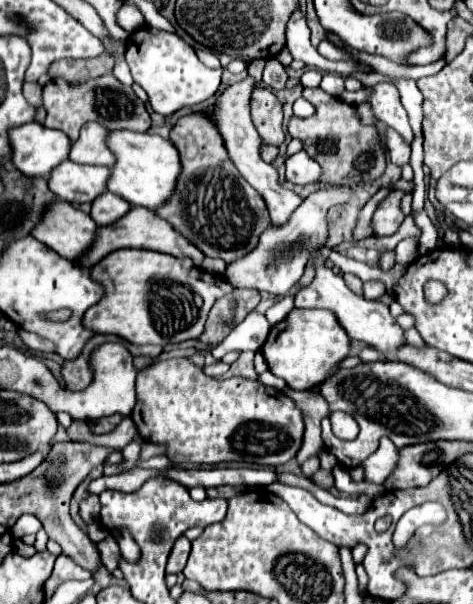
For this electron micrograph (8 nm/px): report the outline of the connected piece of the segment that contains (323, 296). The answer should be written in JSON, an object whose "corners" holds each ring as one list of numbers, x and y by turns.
{"corners":[[316,258,316,278,314,278,314,282,308,288,302,288,296,294,296,308,328,308,328,310,332,310,336,314,336,320,340,320,340,326,346,330,350,340,368,342,382,352,394,350,400,344,404,344,402,328,392,318,388,306,380,304,380,302,366,300,366,298,350,292,350,288,344,284,342,276,328,270,324,266,322,258]]}

